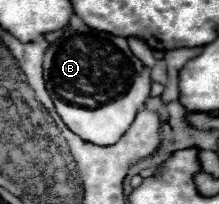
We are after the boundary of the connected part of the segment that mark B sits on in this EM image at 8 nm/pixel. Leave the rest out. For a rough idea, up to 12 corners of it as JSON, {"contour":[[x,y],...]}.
{"contour":[[67,26],[43,62],[71,132],[111,146],[151,90],[127,40]]}

